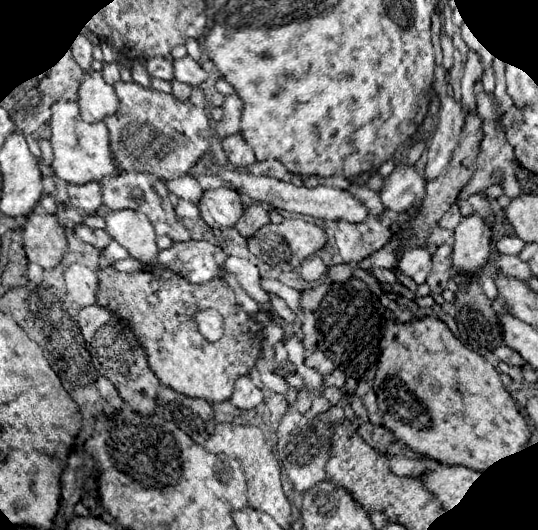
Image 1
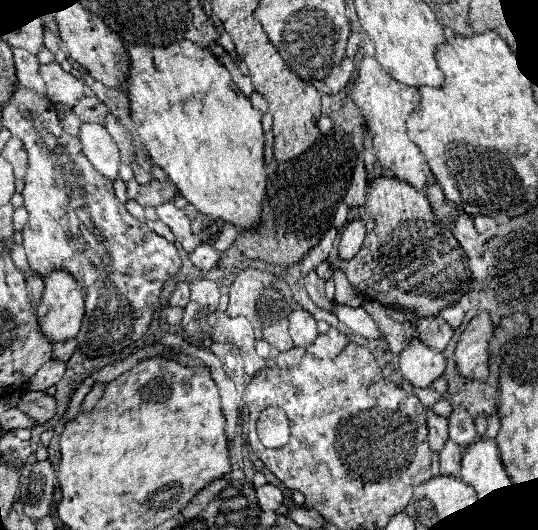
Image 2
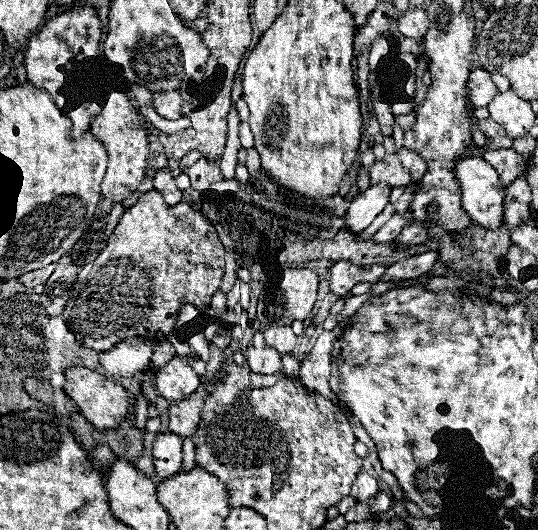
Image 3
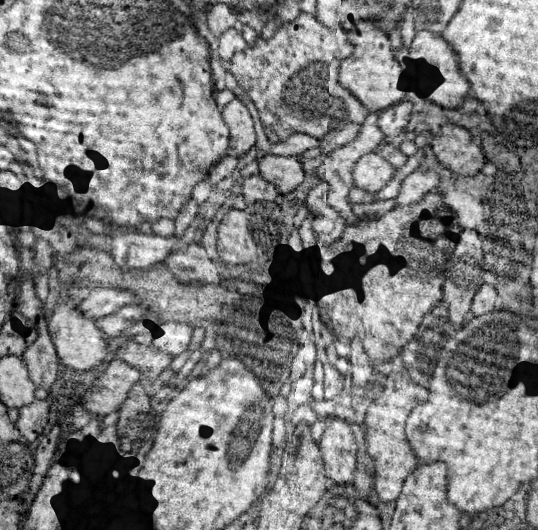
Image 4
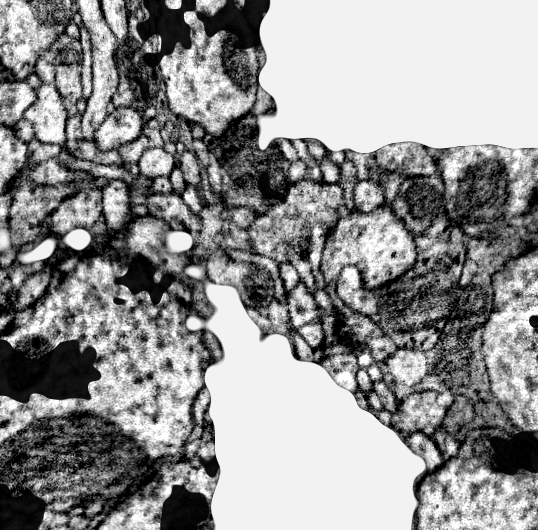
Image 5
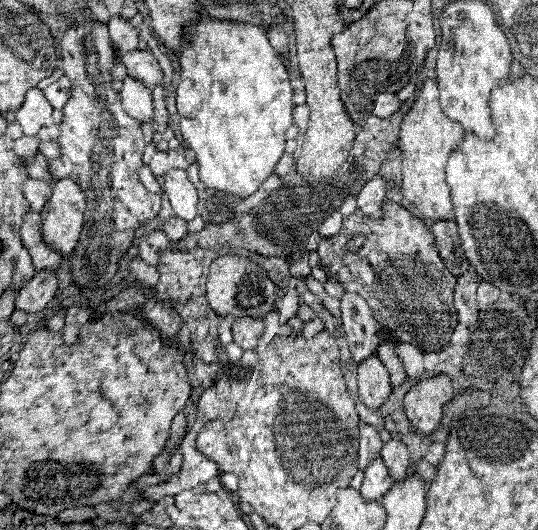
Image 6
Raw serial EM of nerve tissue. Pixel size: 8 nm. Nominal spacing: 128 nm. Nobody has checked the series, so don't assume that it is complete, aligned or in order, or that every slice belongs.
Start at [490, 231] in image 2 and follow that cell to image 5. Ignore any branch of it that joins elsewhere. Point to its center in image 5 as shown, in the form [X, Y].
[470, 270]

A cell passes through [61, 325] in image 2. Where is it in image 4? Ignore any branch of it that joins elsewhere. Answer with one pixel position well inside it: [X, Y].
[80, 347]

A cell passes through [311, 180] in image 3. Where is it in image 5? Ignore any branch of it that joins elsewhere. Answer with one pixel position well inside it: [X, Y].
[203, 51]

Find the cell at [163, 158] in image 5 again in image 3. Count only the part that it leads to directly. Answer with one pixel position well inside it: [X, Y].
[369, 204]

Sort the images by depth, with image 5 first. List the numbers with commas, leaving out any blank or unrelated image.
5, 1, 4, 3, 6, 2

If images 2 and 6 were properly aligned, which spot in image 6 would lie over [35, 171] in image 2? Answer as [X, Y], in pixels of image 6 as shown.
[77, 115]

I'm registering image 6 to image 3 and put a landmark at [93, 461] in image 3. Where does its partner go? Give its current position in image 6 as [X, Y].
[437, 461]

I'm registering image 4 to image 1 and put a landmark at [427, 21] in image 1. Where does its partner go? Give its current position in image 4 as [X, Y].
[30, 142]

